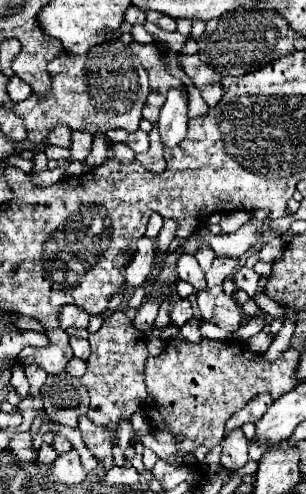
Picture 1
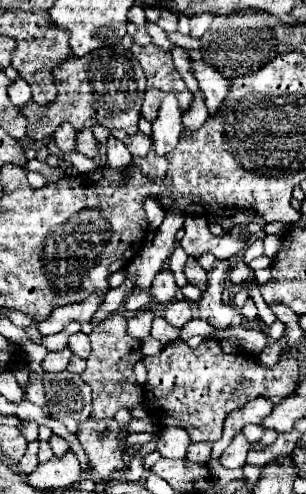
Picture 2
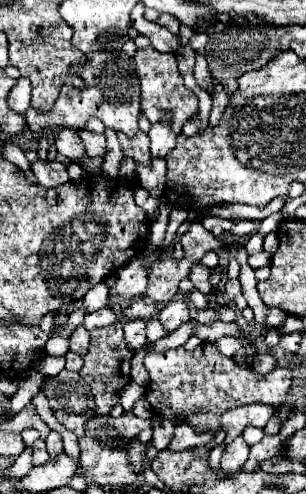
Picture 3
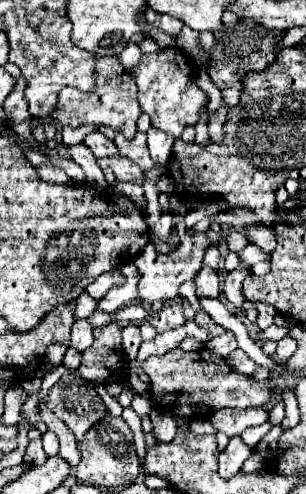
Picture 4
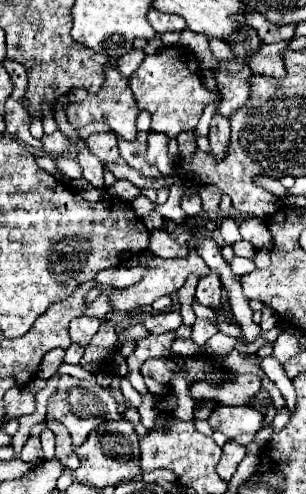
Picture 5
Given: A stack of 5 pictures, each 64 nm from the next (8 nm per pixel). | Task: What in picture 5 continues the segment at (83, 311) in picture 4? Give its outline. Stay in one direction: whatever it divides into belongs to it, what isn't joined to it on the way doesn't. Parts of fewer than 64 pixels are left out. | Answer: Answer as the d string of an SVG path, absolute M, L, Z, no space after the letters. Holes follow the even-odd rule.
M192 240L188 242L188 258L164 260L164 258L158 258L158 256L152 256L151 258L150 256L152 256L150 252L139 256L138 262L147 264L148 266L146 274L142 276L140 282L136 282L134 286L124 288L124 290L116 290L116 288L108 288L108 290L104 290L104 288L92 288L85 297L86 303L90 304L94 302L100 294L110 294L112 304L114 304L114 310L126 314L126 312L132 312L132 310L136 310L136 308L148 306L148 304L152 304L154 300L158 300L158 298L162 298L162 296L170 296L170 294L178 292L178 290L184 286L184 282L186 282L186 278L188 278L190 274L202 276L204 272L209 271L209 268L206 268L206 264L204 264L204 260L200 260L200 256L196 256L196 248L192 248Z

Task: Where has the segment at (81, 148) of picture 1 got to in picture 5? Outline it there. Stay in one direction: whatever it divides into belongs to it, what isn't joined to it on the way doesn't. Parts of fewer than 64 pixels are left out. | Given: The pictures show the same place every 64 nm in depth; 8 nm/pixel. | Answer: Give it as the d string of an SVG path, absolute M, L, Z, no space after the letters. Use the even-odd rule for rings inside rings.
M108 132L108 134L90 134L86 138L86 146L90 148L92 154L96 154L102 162L106 160L118 160L118 144L116 144L116 134Z

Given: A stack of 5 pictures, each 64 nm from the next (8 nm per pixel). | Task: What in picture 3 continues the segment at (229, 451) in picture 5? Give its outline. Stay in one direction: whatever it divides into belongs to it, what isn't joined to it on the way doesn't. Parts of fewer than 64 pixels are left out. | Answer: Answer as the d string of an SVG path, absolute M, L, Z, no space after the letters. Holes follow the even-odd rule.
M238 436L234 442L230 442L222 454L222 470L226 474L236 474L242 470L244 462L248 460L248 444L244 442L242 436Z

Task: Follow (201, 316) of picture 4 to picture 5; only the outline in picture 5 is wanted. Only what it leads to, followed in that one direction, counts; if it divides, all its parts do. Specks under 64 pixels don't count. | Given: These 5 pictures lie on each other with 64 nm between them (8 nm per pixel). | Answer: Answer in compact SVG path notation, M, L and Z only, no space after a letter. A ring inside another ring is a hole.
M196 320L194 326L192 326L192 340L198 344L198 346L204 346L208 338L212 338L218 330L218 326L212 322L212 320Z

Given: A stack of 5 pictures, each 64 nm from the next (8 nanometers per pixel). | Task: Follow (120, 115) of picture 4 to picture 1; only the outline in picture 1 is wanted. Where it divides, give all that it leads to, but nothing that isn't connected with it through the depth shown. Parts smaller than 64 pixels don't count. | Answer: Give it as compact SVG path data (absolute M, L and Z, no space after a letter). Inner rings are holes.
M112 40L92 46L84 56L62 52L56 60L52 60L48 64L52 92L44 96L44 100L40 100L40 96L30 96L20 104L14 104L16 116L24 120L28 130L28 140L40 142L56 124L64 124L70 130L86 130L90 134L108 132L112 128L136 132L138 122L142 120L142 106L150 90L148 74L138 56L130 50L132 48L120 40Z

